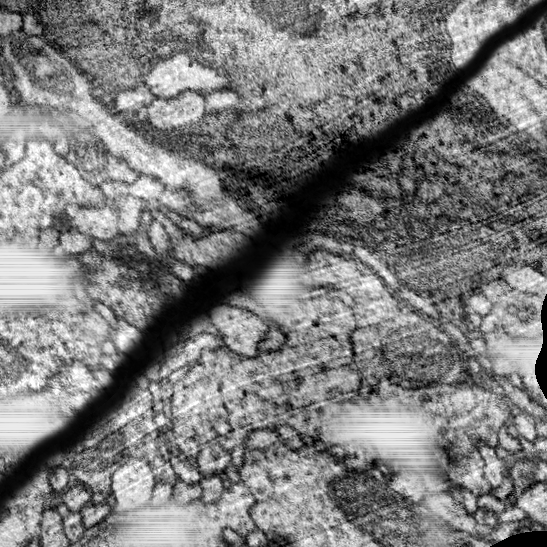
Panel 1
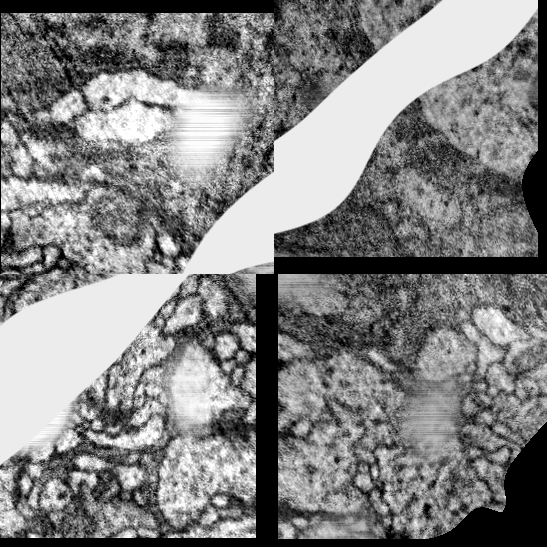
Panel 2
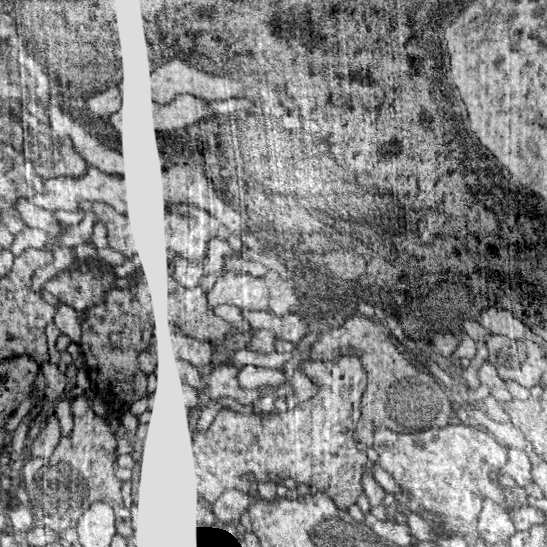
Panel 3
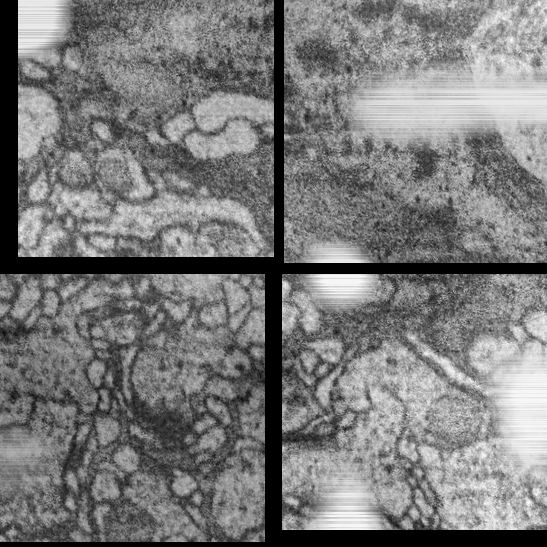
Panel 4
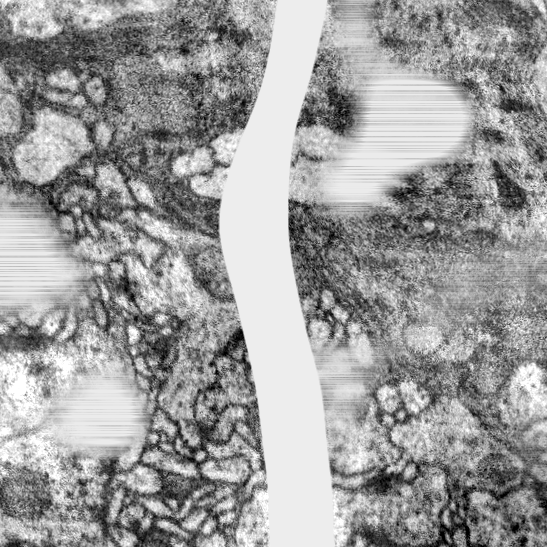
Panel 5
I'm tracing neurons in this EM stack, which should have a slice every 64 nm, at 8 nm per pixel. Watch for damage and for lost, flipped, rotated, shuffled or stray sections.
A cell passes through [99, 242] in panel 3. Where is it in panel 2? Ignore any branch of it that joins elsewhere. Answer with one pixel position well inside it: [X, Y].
[51, 255]

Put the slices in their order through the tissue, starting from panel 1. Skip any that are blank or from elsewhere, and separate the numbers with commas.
1, 3, 4, 2, 5

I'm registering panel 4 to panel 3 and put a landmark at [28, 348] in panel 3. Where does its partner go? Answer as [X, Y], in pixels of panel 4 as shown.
[73, 390]

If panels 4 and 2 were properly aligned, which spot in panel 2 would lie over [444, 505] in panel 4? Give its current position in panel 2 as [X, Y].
[398, 501]

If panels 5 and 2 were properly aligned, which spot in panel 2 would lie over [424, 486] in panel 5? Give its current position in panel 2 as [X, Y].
[328, 451]

